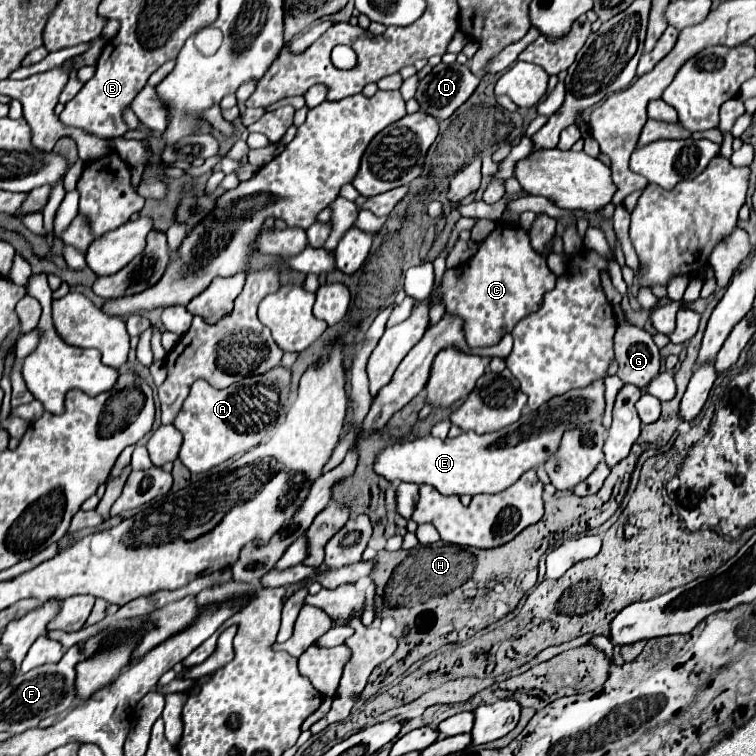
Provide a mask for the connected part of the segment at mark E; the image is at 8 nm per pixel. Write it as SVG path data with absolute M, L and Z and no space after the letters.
M598 379L584 389L572 389L564 395L552 397L538 411L530 411L510 427L494 433L462 433L456 439L444 441L436 437L420 437L410 443L396 443L394 447L386 447L378 455L374 467L376 473L386 477L388 481L410 481L418 485L428 483L436 487L442 495L500 493L516 483L522 473L554 457L560 449L564 431L602 419L604 407L604 381Z

